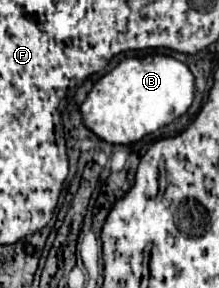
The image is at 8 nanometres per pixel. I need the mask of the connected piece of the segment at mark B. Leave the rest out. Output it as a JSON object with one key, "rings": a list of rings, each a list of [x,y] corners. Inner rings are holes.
{"rings":[[[147,55],[143,59],[127,57],[113,71],[103,75],[93,85],[87,99],[81,103],[81,115],[83,115],[85,127],[93,131],[99,139],[111,145],[131,145],[131,143],[141,141],[145,135],[169,125],[177,117],[181,117],[191,107],[193,93],[195,93],[193,75],[185,63],[167,55]]]}

